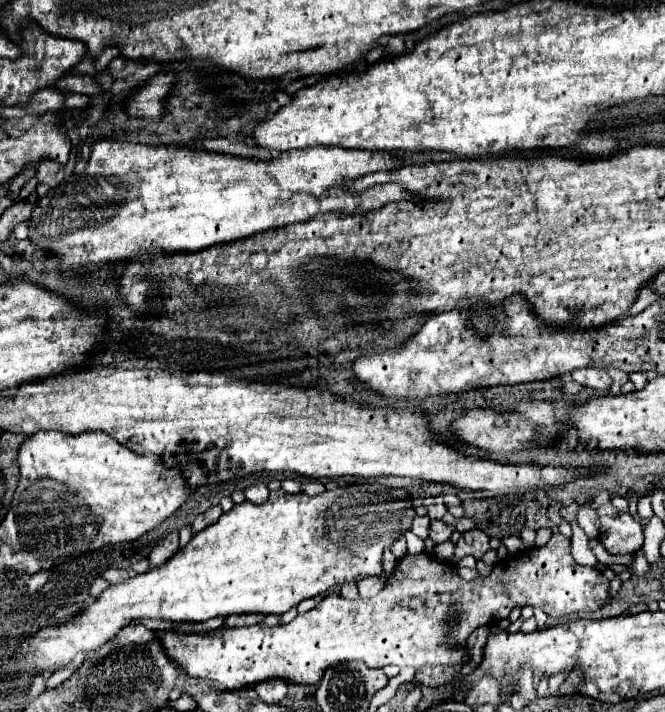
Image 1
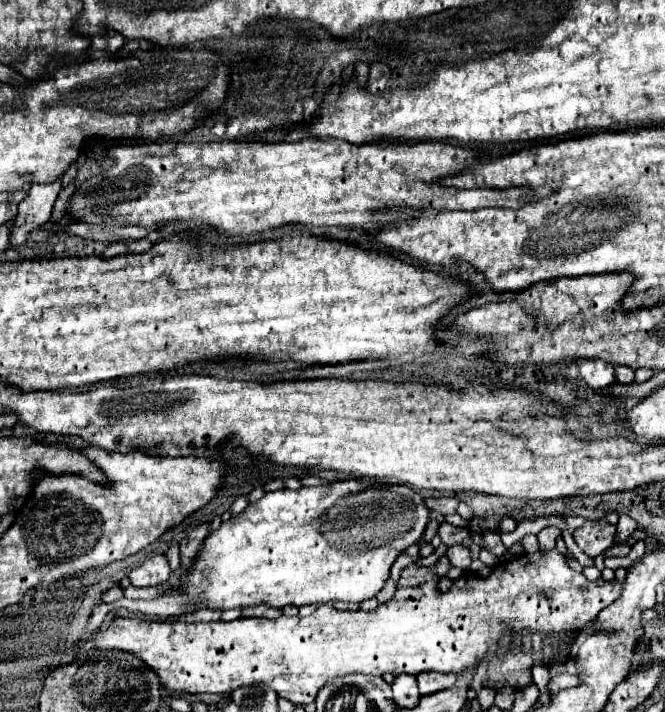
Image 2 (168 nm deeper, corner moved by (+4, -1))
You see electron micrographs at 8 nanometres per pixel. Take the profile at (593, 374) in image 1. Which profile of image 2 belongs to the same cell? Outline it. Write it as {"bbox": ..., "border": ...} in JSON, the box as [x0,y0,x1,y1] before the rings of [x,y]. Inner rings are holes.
{"bbox":[579,361,615,389],"border":[[[579,361],[579,375],[591,389],[605,389],[615,383],[615,371],[605,361]]]}

